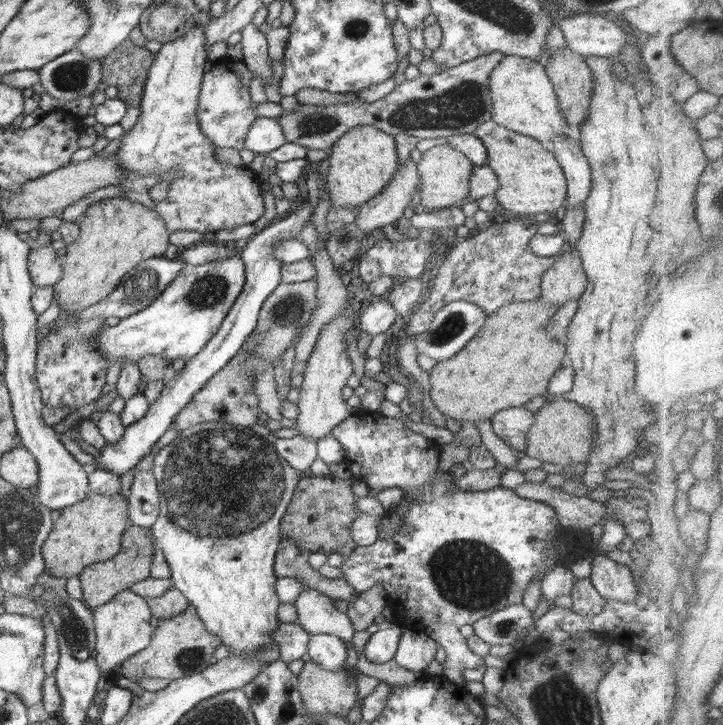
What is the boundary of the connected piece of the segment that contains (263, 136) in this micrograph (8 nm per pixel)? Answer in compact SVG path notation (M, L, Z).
M256 117L246 133L244 149L259 155L269 155L286 142L286 136L282 132L282 126L277 119L268 117Z

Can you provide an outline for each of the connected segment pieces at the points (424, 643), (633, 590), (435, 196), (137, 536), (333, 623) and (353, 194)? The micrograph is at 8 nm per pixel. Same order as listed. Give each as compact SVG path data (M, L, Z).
M404 628L393 659L406 670L423 674L424 669L435 659L437 647L437 643L426 633Z
M598 554L593 558L589 580L604 600L634 603L639 593L634 573L634 567L626 567L604 554Z
M448 145L434 146L422 153L420 161L417 162L418 173L420 173L420 204L433 211L450 206L456 207L469 200L469 180L474 167L475 164L464 154Z
M128 526L121 539L121 550L116 556L105 562L90 564L78 575L82 587L82 601L94 610L112 600L118 592L129 589L134 583L151 576L153 559L158 548L160 548L159 544L154 540L151 528Z
M306 587L294 603L298 614L297 624L308 633L332 634L344 642L351 641L355 632L352 622L347 613L334 607L335 600Z
M369 124L354 126L342 134L331 148L327 160L329 168L326 181L331 200L348 209L360 206L382 193L382 189L390 183L392 175L399 167L396 150L393 134Z

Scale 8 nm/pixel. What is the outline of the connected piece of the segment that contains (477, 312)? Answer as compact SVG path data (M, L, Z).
M462 301L450 302L436 312L428 325L428 330L416 335L416 350L419 354L429 356L437 362L448 360L460 352L468 344L468 341L472 340L472 337L476 336L487 315L476 304Z

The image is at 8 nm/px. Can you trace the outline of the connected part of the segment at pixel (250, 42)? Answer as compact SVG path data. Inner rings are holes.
M250 23L241 31L241 42L239 44L243 53L242 62L246 64L246 68L250 69L254 76L261 78L265 87L272 75L265 34L259 32L259 29Z

